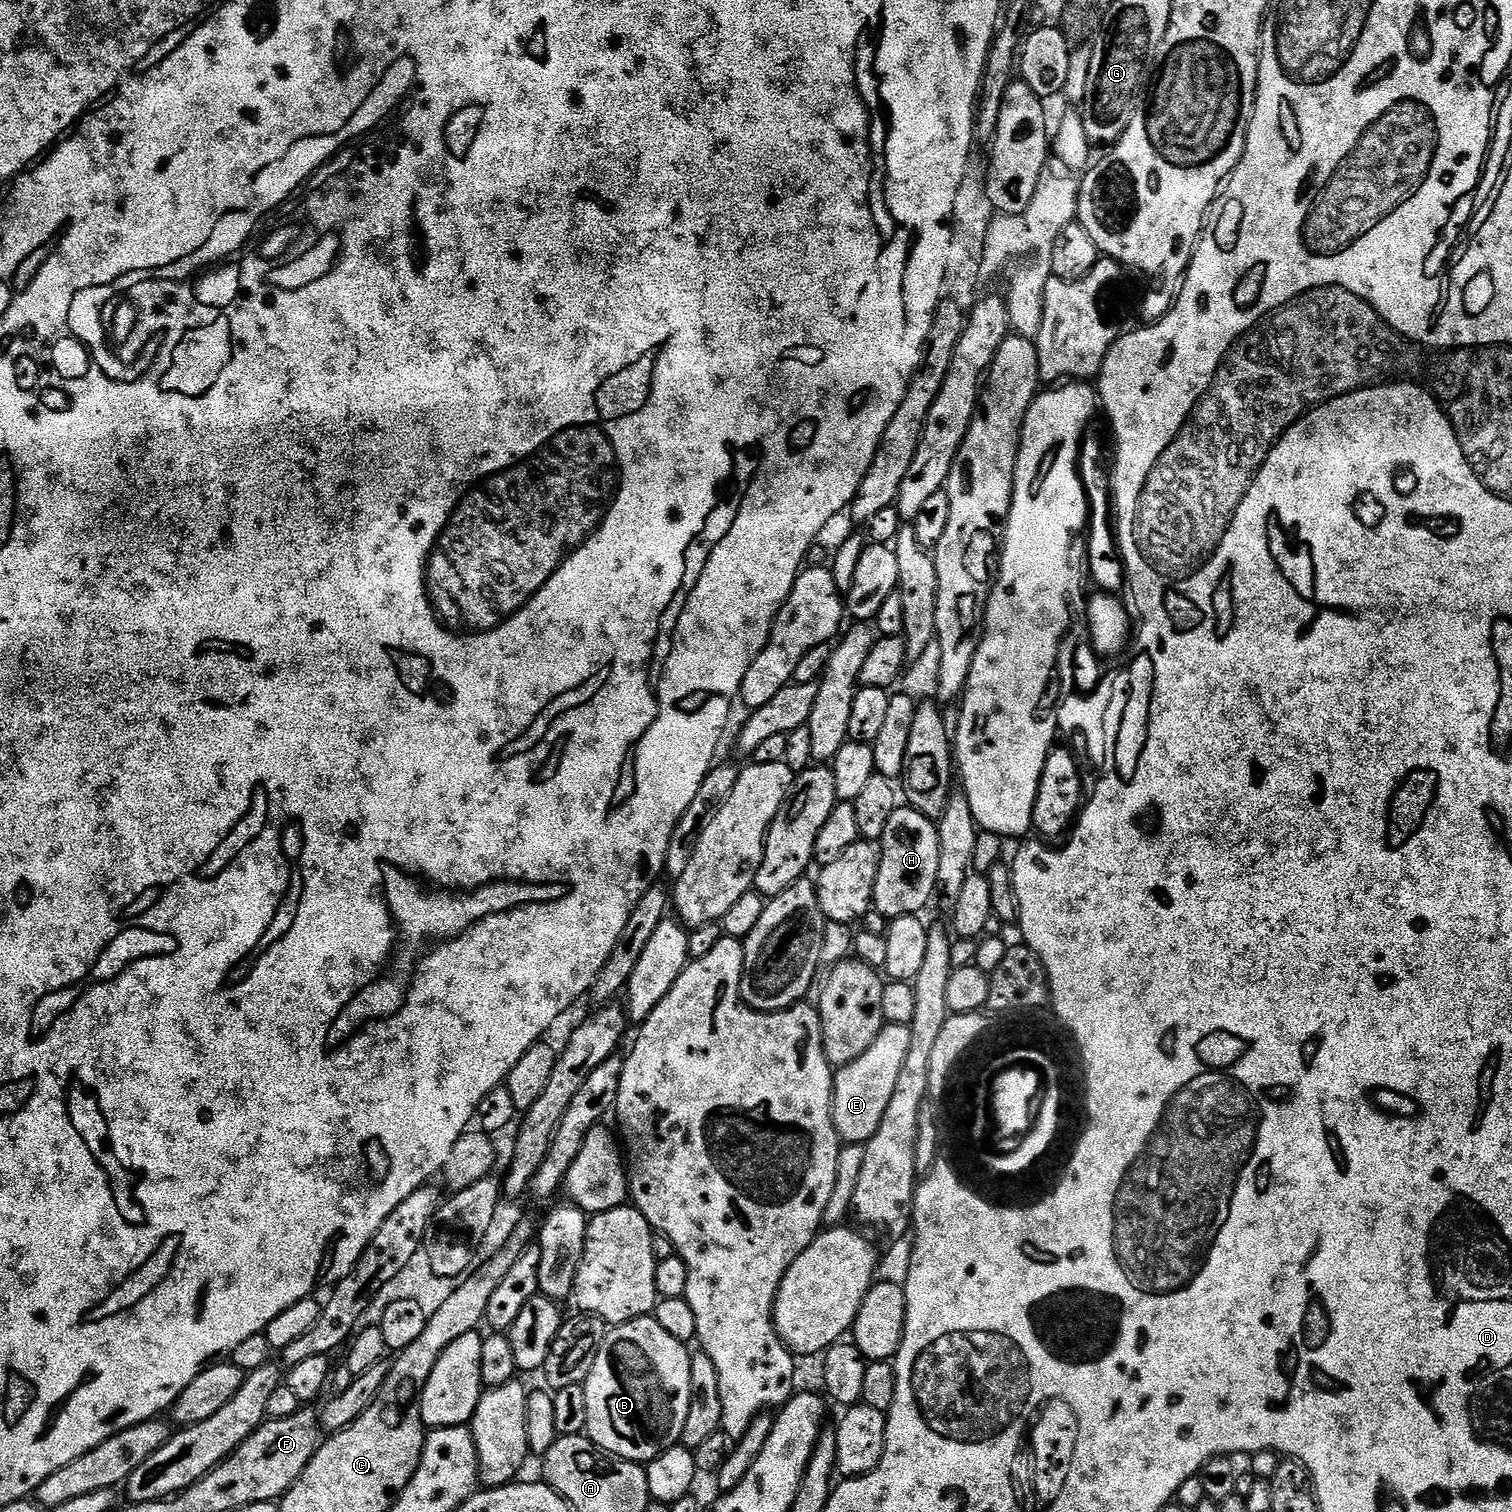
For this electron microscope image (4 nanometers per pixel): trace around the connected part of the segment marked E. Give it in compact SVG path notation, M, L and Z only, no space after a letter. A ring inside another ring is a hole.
M885 1023L884 1029L874 1038L870 1050L862 1058L837 1067L832 1082L832 1118L836 1132L844 1144L868 1143L868 1139L878 1130L886 1106L890 1106L890 1097L894 1094L894 1085L898 1082L898 1073L902 1062L906 1062L906 1053L910 1050L911 1027L907 1024Z

